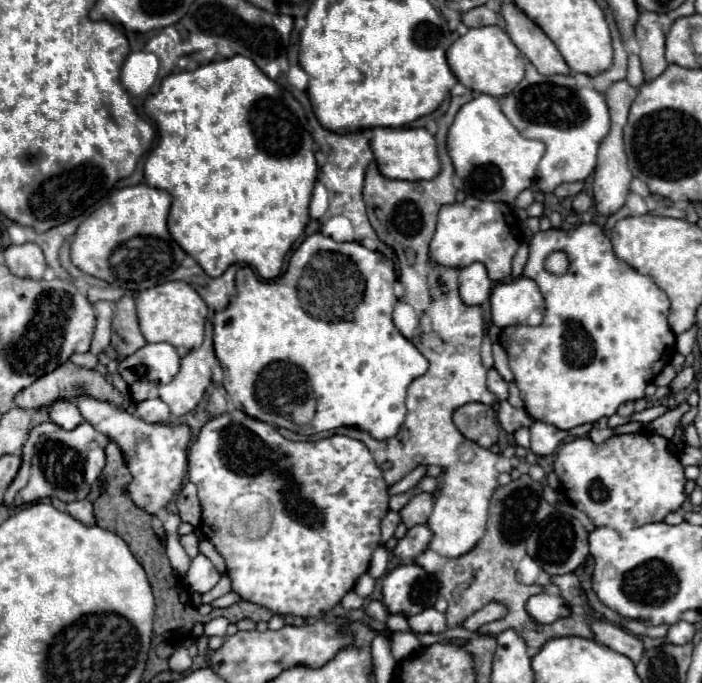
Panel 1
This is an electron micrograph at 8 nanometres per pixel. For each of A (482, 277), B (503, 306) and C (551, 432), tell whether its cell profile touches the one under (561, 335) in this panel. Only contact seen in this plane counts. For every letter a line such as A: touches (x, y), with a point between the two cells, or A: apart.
A: apart
B: touches (544, 305)
C: touches (553, 425)

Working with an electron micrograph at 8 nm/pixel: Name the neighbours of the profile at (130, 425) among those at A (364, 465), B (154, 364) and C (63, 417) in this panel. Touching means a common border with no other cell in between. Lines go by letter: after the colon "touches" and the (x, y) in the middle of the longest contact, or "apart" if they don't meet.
A: touches (186, 457)
B: apart
C: touches (78, 408)

